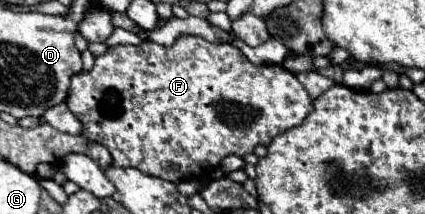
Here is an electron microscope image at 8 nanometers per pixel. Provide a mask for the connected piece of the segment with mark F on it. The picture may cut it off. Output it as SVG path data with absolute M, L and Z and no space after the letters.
M181 36L169 48L159 46L155 42L143 42L141 46L115 46L115 48L109 48L103 56L95 58L95 66L93 66L91 72L79 74L79 76L71 78L67 106L83 122L83 136L93 140L93 142L101 142L111 152L113 166L119 166L119 168L137 168L143 174L157 176L161 180L181 182L181 180L189 180L189 176L191 178L203 178L203 176L207 176L229 154L245 156L245 154L253 152L255 146L259 146L259 144L269 146L271 140L277 134L281 134L281 132L285 132L289 128L295 128L295 126L299 126L305 120L305 116L313 110L313 98L307 94L305 86L295 78L295 74L285 70L283 66L253 66L231 44L211 44L211 42L207 42L207 40L199 38L199 36Z

